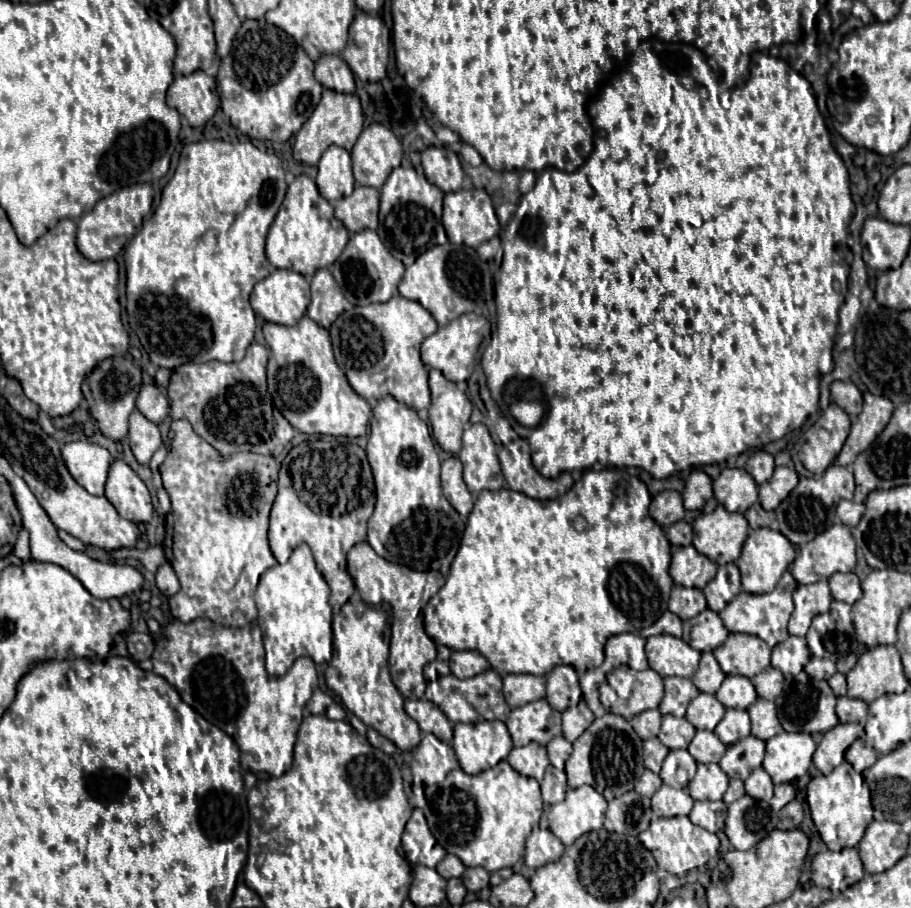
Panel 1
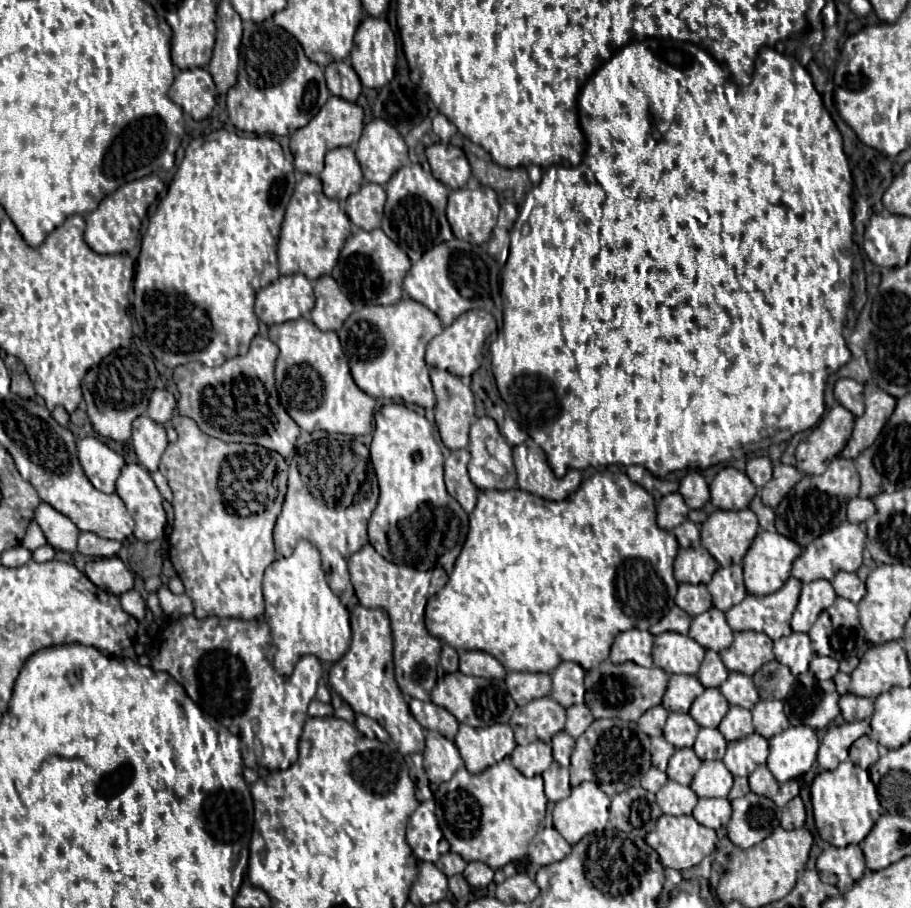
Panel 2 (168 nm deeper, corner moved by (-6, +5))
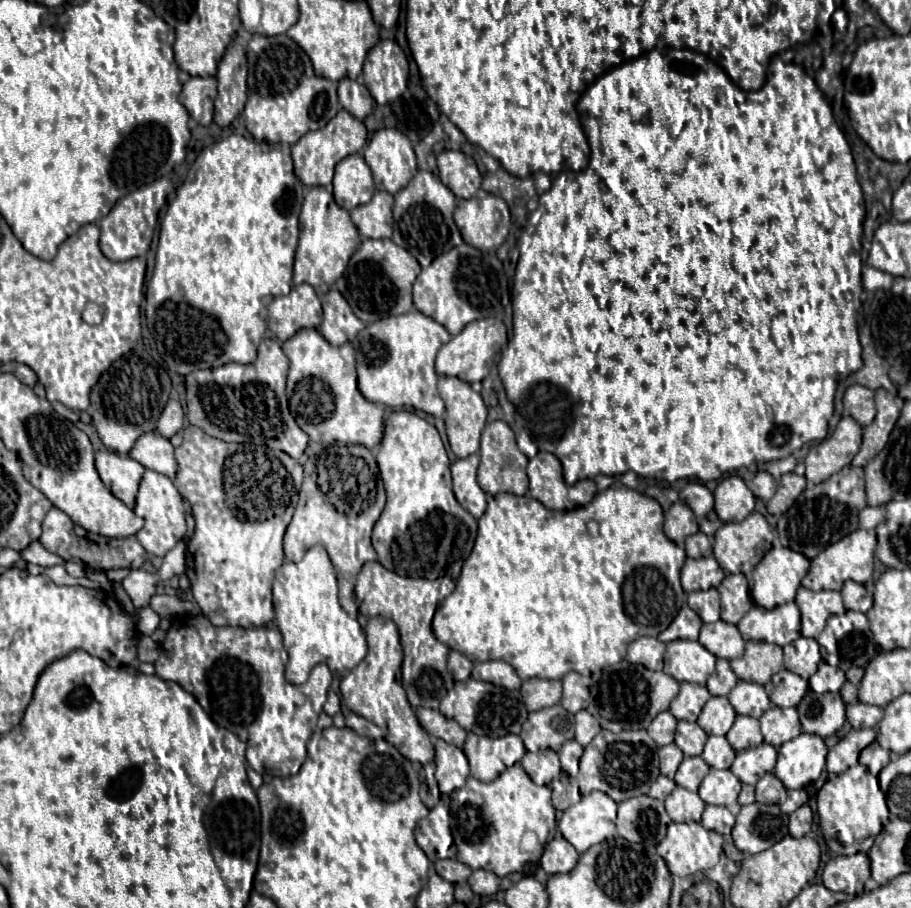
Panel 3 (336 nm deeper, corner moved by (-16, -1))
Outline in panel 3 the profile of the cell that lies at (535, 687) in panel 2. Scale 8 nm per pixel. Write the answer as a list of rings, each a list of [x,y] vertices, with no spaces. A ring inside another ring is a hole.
[[[526,679],[520,689],[522,701],[528,711],[544,709],[548,705],[556,705],[562,697],[562,683],[550,679]]]

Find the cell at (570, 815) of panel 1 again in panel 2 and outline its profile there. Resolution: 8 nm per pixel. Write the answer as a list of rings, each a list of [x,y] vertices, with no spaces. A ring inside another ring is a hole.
[[[580,783],[572,787],[572,795],[558,801],[552,817],[558,833],[570,843],[578,843],[584,835],[602,831],[608,823],[610,797],[596,783]]]

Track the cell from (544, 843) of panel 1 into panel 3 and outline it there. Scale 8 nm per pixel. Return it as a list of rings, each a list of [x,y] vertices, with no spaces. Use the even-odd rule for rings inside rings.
[[[556,833],[556,837],[546,845],[540,865],[546,873],[554,875],[572,871],[576,861],[578,861],[578,851],[560,833]]]

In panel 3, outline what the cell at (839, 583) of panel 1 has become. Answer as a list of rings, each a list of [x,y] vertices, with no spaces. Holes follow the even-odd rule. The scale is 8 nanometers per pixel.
[[[846,581],[840,593],[842,593],[842,599],[844,599],[844,607],[846,609],[866,613],[872,607],[872,595],[860,583]]]

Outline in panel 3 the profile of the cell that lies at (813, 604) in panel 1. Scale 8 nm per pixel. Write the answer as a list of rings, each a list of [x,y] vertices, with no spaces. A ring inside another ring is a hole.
[[[800,587],[796,605],[802,615],[802,637],[818,637],[830,615],[844,615],[842,595],[838,591],[810,591]]]

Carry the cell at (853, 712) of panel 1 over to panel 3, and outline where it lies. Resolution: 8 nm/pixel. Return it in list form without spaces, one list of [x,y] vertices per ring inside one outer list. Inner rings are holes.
[[[854,703],[846,707],[846,719],[854,729],[864,729],[864,727],[876,727],[882,721],[884,709],[876,705],[866,705],[866,703]]]

